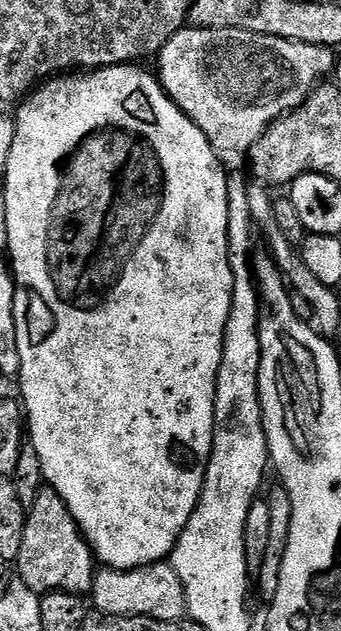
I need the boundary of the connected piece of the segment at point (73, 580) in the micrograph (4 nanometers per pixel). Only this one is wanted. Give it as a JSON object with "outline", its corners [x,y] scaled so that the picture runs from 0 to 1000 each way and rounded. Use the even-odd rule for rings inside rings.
{"outline":[[[126,770],[111,777],[109,792],[79,807],[70,837],[70,864],[53,886],[56,924],[73,926],[111,941],[135,938],[202,938],[220,945],[267,940],[270,924],[287,905],[270,868],[246,854],[223,824],[205,815],[194,796],[155,773]]]}

